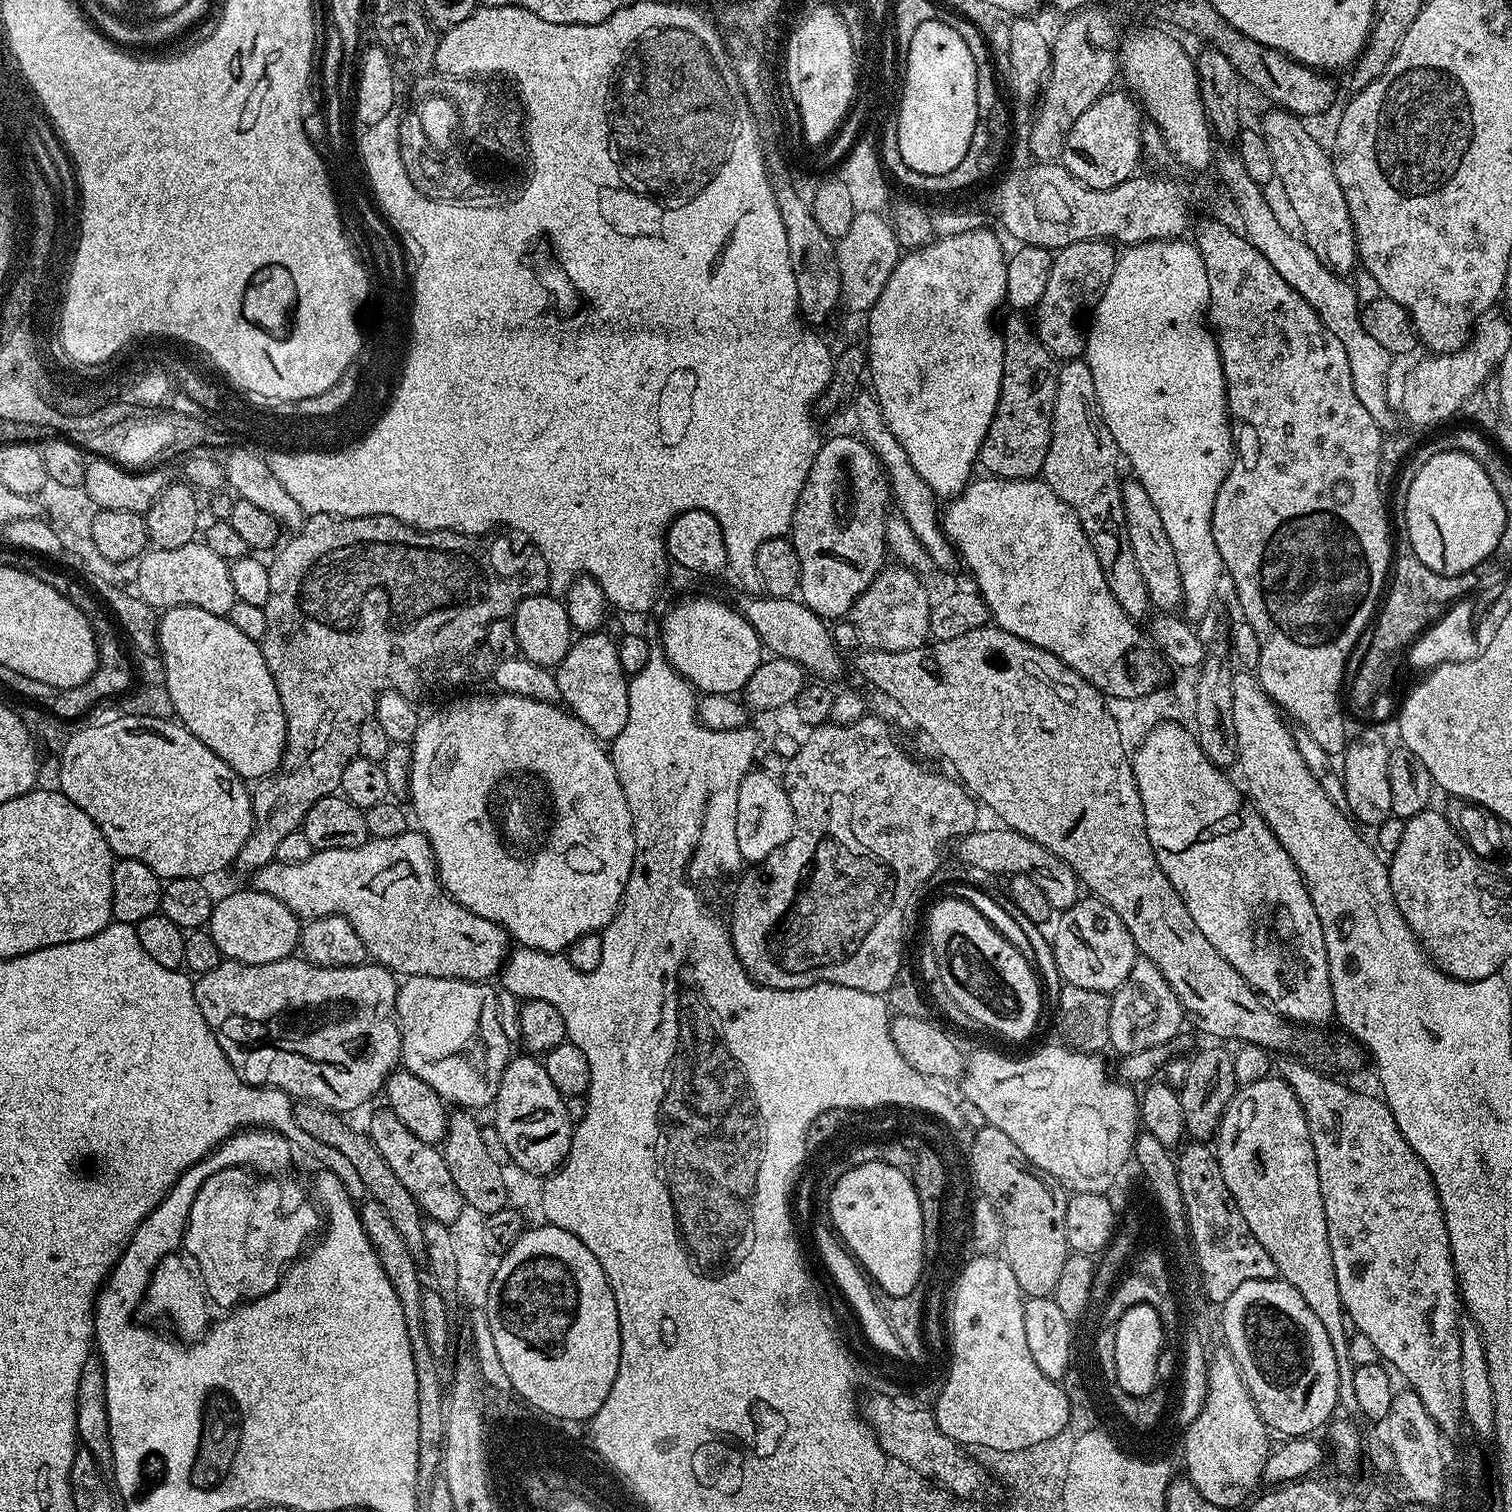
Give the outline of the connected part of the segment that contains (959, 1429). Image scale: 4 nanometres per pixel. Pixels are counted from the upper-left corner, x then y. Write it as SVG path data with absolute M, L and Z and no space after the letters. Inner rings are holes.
M976 1260L964 1274L964 1279L960 1283L960 1292L957 1292L956 1312L950 1318L952 1332L950 1328L950 1354L952 1350L952 1364L947 1365L944 1382L938 1389L938 1395L934 1400L934 1415L942 1434L951 1432L952 1440L955 1436L960 1436L960 1444L964 1441L975 1441L980 1444L989 1444L993 1448L1022 1448L1028 1444L1035 1444L1037 1440L1042 1440L1046 1436L1051 1436L1064 1424L1067 1415L1067 1404L1064 1396L1056 1391L1056 1388L1048 1382L1046 1374L1038 1373L1036 1365L1029 1360L1030 1346L1026 1346L1026 1322L1024 1321L1025 1295L1018 1286L1018 1278L1014 1278L1014 1270L1010 1270L1008 1261L1001 1260Z

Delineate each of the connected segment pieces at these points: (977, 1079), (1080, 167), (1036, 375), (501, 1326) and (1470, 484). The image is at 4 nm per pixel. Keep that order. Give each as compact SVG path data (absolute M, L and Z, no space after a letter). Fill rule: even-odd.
M1067 1046L1040 1048L1033 1056L1011 1060L1000 1052L976 1052L966 1060L963 1077L968 1080L966 1099L982 1110L985 1121L1007 1134L1014 1146L1046 1174L1058 1178L1069 1193L1105 1189L1124 1158L1136 1144L1141 1131L1140 1102L1133 1085L1110 1075L1104 1056L1095 1052L1077 1052Z
M1109 90L1104 95L1099 96L1086 110L1086 114L1081 114L1078 122L1074 122L1074 126L1070 126L1070 134L1059 155L1064 169L1076 180L1081 180L1087 188L1097 188L1098 190L1113 188L1129 180L1137 171L1136 163L1140 160L1140 116L1142 120L1142 108L1135 96L1124 90L1116 91Z
M1009 311L1008 321L1002 327L1004 337L1004 369L1002 370L1002 386L998 406L994 410L994 418L990 422L990 430L986 430L986 438L980 447L979 463L984 464L985 473L1001 480L1026 480L1035 477L1043 469L1046 450L1052 441L1052 415L1056 401L1057 361L1042 346L1036 336L1036 329L1027 315L1019 311Z
M547 1222L541 1223L541 1228L529 1227L508 1247L508 1251L499 1257L504 1268L499 1267L496 1277L496 1288L492 1288L492 1337L490 1344L496 1351L496 1360L500 1363L503 1379L507 1383L514 1383L526 1402L533 1409L545 1412L548 1416L556 1416L557 1421L564 1419L587 1422L592 1416L602 1410L602 1402L606 1402L606 1394L610 1394L610 1386L614 1386L614 1378L618 1374L620 1361L620 1327L618 1326L618 1306L614 1302L614 1294L610 1290L610 1282L594 1254L586 1250L586 1246L577 1236L562 1230L558 1226Z
M1438 450L1414 474L1404 496L1404 517L1408 527L1406 537L1423 566L1430 566L1434 574L1457 576L1479 569L1479 564L1491 561L1506 522L1504 500L1498 498L1490 474L1470 454L1459 450Z

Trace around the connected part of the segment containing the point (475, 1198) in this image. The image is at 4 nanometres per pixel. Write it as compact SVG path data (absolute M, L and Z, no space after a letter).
M456 1110L449 1115L448 1133L442 1141L442 1151L446 1166L450 1166L450 1175L454 1177L454 1186L462 1194L465 1205L472 1212L483 1212L486 1217L495 1212L505 1211L510 1196L510 1184L504 1181L505 1169L494 1158L490 1158L490 1150L486 1142L482 1142L482 1124L475 1120L468 1110Z

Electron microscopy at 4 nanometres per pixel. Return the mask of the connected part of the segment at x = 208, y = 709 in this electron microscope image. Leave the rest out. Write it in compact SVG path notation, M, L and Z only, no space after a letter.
M178 606L177 608L167 609L159 617L158 655L166 670L166 682L164 685L170 694L175 719L183 724L190 734L194 734L206 746L210 746L210 750L214 750L214 754L218 754L218 758L222 758L222 762L226 762L231 766L245 781L255 782L262 780L264 777L269 776L270 773L275 772L277 766L280 765L280 759L284 756L286 718L282 710L282 702L278 698L278 686L274 686L274 678L266 666L263 647L257 641L246 638L246 634L242 634L242 630L238 630L238 626L231 624L227 616L210 614L210 610L202 610L194 606Z

